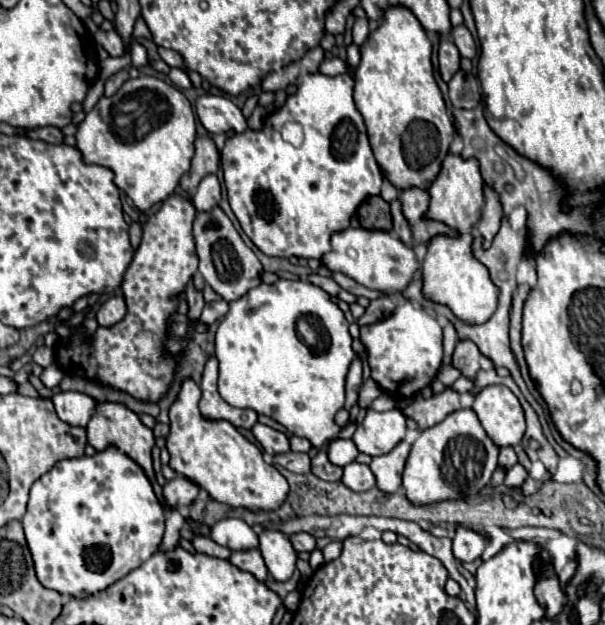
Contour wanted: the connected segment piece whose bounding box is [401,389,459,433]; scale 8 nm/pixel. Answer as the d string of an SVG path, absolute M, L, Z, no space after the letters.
M445 389L443 393L429 399L423 399L417 395L415 399L411 399L407 407L401 409L401 413L405 417L411 417L417 423L417 431L421 433L423 429L437 425L457 409L459 409L459 393Z

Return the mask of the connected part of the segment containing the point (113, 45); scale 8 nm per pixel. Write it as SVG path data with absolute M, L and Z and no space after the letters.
M97 29L95 31L95 41L111 55L111 57L121 57L123 55L123 41L121 37L117 35L117 31L103 31L103 29Z

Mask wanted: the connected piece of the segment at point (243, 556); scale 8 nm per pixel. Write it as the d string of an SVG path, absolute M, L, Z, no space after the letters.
M257 549L235 551L235 553L231 553L229 561L235 567L239 567L241 571L251 573L257 581L265 581L267 579L267 567L265 567L265 561L263 561L263 557L261 557L261 553Z

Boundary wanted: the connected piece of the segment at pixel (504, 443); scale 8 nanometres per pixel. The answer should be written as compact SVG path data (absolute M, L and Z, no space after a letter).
M505 385L485 387L473 403L485 433L501 447L515 447L525 433L525 417L519 399Z

